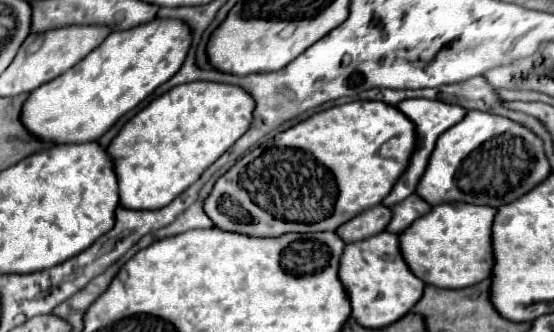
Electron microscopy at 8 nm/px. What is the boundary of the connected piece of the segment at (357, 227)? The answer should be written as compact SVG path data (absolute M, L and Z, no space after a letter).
M377 205L353 217L349 223L341 225L337 233L341 235L341 239L345 239L345 243L353 243L385 231L389 221L391 221L391 209L385 205Z

